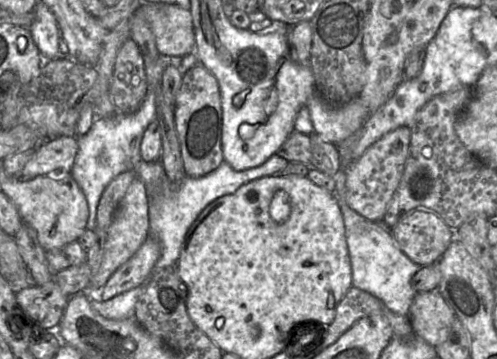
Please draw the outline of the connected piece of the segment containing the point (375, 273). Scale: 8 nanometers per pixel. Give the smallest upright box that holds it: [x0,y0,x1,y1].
[333,169,422,316]

